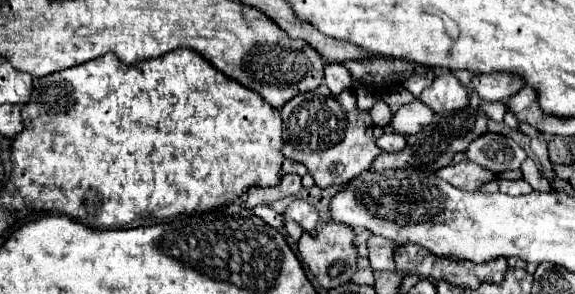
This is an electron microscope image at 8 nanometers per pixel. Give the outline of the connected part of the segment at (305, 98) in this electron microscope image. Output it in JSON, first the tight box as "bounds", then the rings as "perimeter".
{"bounds":[281,84,383,188],"perimeter":[[[321,84],[311,92],[297,94],[281,108],[283,156],[307,166],[319,188],[341,186],[359,176],[383,152],[373,138],[373,120],[355,106],[355,94],[343,90],[339,96]]]}

